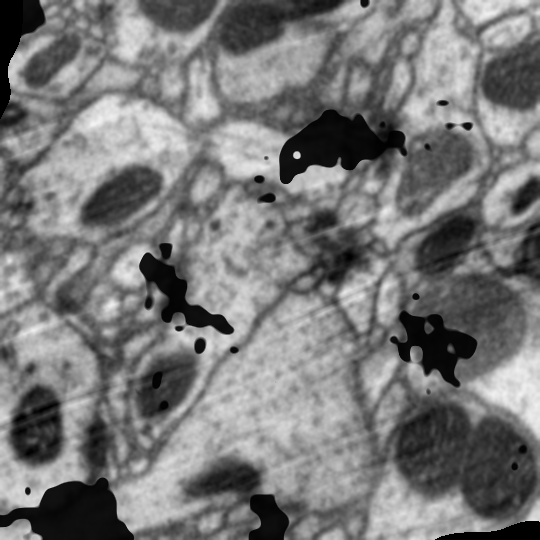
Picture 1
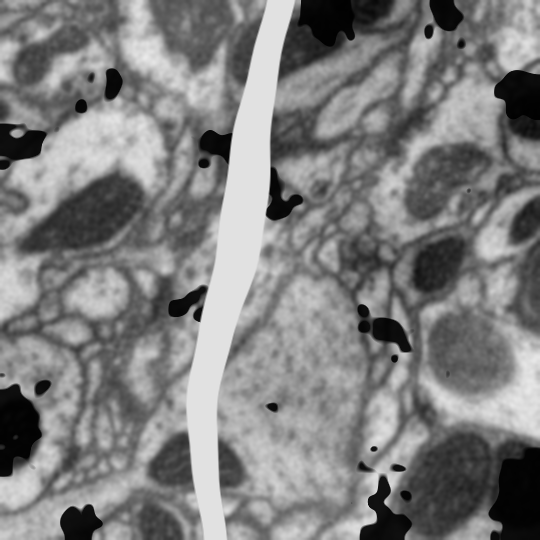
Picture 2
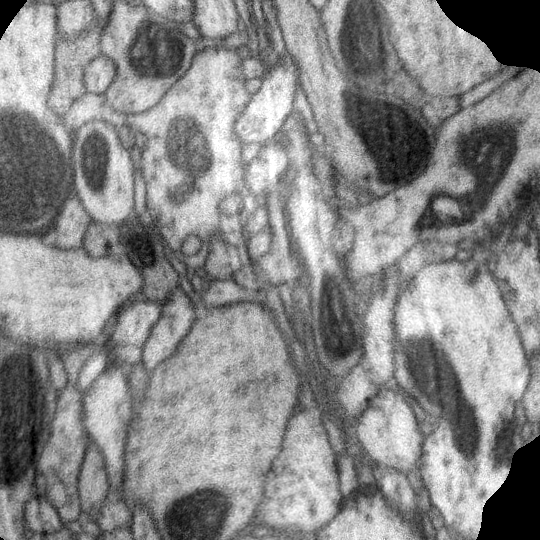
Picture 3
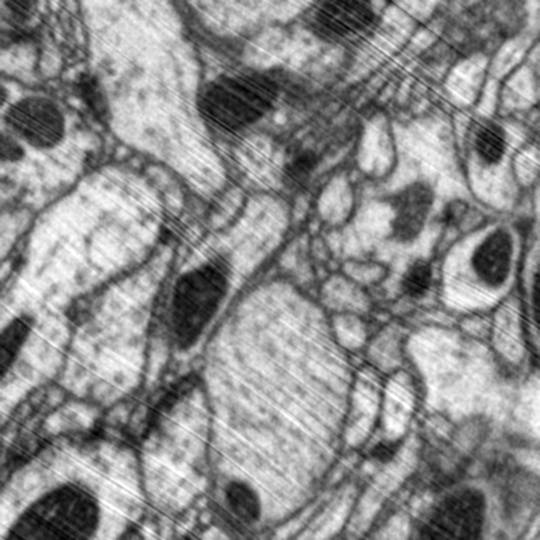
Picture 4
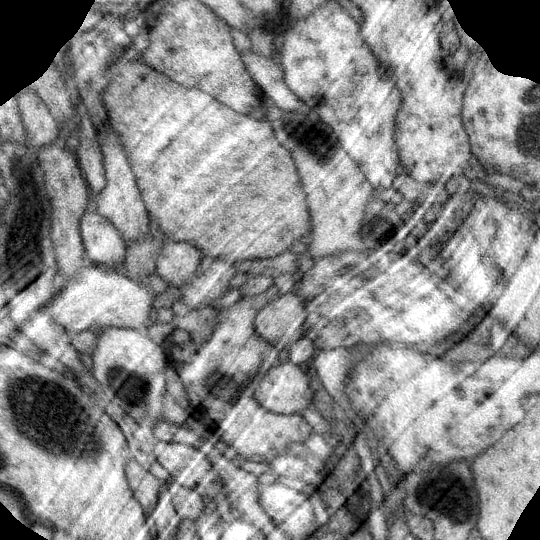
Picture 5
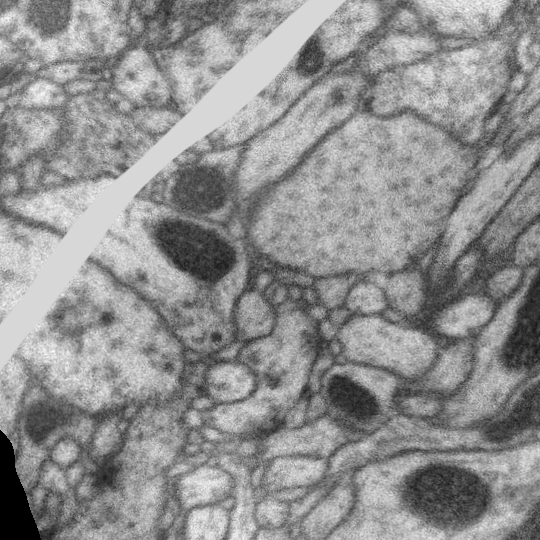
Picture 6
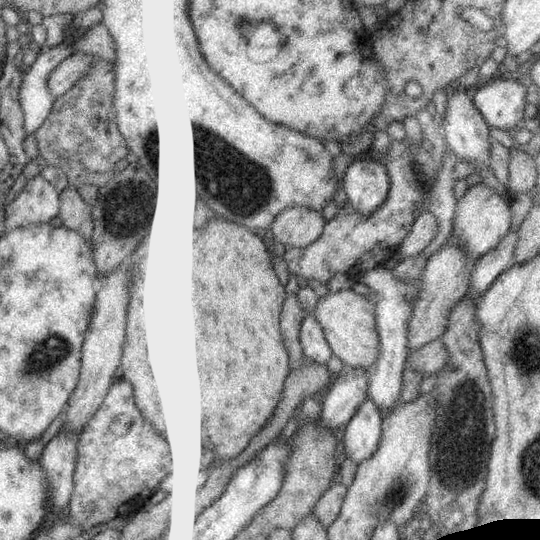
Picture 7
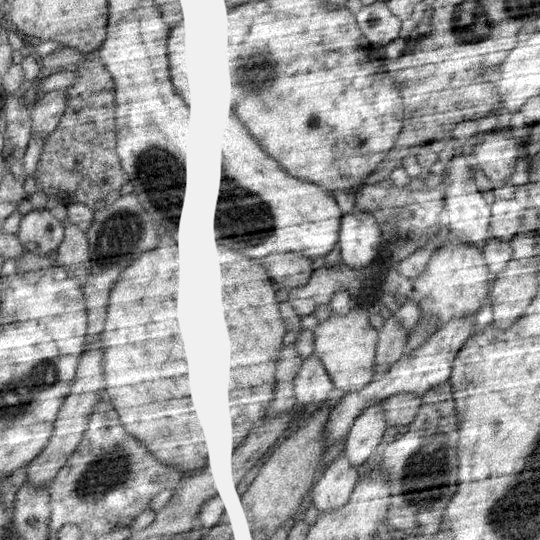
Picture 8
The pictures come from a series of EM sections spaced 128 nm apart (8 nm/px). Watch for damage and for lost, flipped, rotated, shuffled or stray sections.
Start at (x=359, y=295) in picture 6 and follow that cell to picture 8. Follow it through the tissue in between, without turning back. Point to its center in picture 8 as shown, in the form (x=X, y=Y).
(x=312, y=385)

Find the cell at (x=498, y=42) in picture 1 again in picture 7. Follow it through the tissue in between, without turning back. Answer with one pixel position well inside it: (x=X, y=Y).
(x=502, y=103)

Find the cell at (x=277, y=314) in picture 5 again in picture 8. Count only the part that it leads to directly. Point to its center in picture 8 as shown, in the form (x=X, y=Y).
(x=289, y=269)

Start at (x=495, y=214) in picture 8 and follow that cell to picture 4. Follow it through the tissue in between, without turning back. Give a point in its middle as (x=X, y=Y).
(x=529, y=164)

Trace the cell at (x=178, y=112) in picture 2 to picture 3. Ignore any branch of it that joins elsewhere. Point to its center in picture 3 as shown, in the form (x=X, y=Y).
(x=423, y=251)

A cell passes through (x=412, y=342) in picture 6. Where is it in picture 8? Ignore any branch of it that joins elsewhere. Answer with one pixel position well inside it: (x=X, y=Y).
(x=348, y=346)

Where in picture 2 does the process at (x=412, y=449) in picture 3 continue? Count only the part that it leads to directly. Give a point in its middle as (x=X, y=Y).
(x=100, y=294)

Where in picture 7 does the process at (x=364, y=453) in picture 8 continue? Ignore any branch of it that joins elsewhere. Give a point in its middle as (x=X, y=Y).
(x=397, y=297)

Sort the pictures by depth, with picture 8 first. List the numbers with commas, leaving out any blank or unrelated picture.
8, 7, 6, 5, 4, 3, 2, 1

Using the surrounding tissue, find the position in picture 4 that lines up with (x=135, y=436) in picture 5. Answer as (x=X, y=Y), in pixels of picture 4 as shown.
(x=512, y=250)

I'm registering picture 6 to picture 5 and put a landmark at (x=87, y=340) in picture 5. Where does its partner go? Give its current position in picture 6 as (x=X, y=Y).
(x=404, y=408)

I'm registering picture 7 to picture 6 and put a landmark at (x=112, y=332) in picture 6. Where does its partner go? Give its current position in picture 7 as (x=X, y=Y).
(x=288, y=68)

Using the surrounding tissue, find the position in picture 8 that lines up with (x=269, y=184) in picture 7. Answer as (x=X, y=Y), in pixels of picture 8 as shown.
(x=266, y=214)

